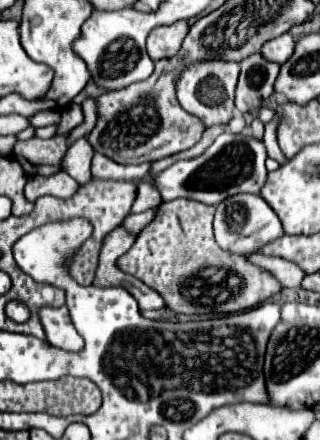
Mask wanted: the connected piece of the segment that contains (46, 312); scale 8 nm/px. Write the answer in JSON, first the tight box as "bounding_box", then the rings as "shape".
{"bounding_box":[39,307,83,351],"shape":[[[41,307],[39,319],[43,325],[45,337],[51,345],[61,347],[65,351],[81,351],[83,339],[81,335],[77,335],[67,307]]]}

